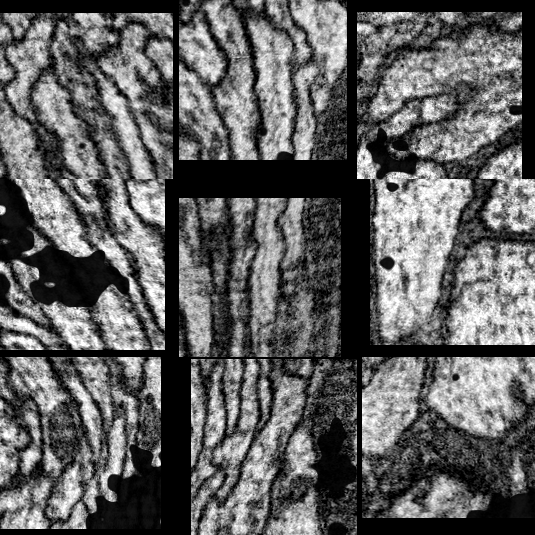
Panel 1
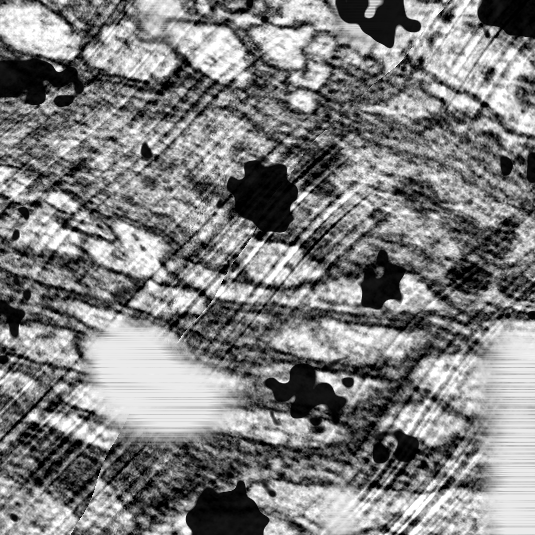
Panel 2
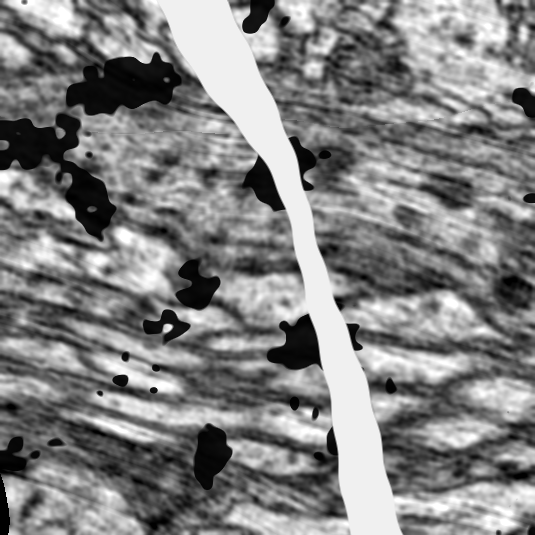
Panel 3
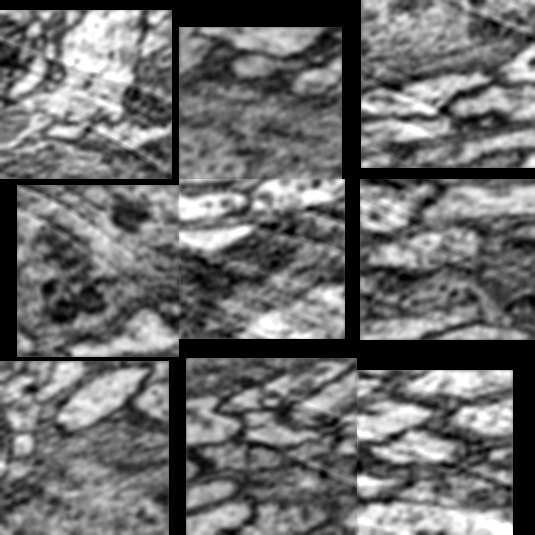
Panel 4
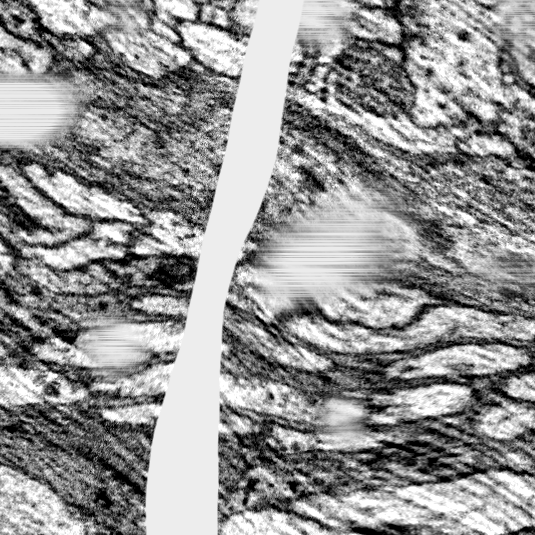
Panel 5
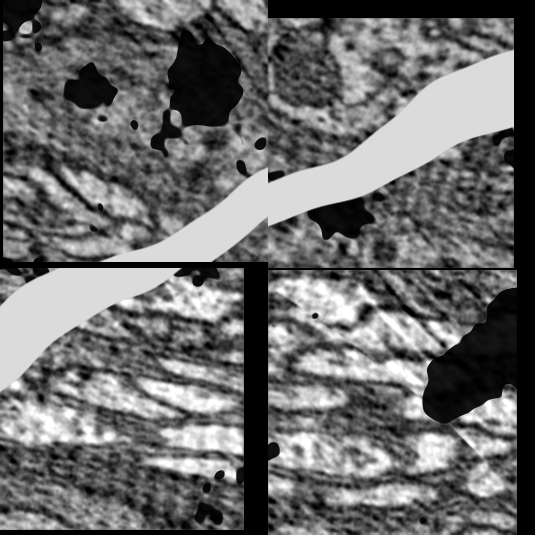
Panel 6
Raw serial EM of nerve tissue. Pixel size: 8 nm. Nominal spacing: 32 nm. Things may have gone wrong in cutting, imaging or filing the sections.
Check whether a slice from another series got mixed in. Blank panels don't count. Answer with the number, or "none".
1

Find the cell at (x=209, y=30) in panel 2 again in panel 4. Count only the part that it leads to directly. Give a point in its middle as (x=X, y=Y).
(x=92, y=403)

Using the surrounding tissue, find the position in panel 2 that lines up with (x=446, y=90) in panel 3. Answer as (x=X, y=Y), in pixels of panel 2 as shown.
(x=435, y=75)

